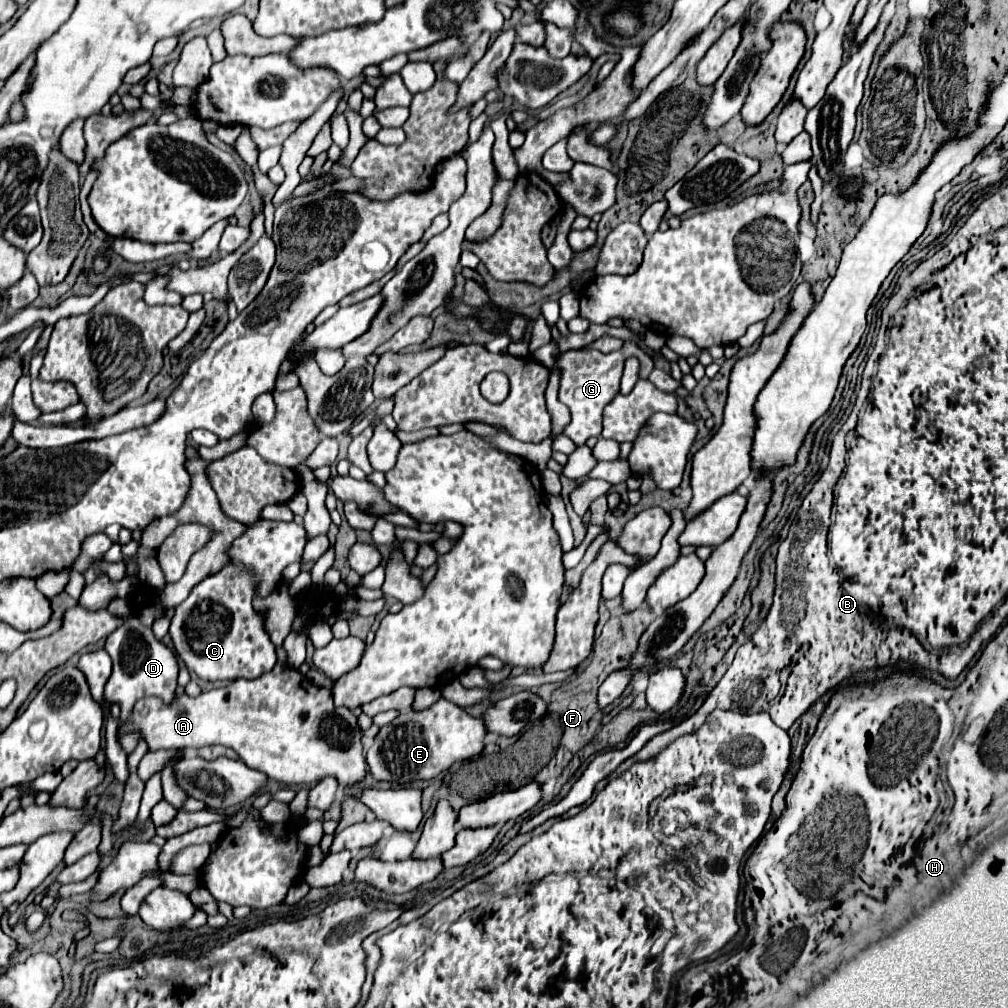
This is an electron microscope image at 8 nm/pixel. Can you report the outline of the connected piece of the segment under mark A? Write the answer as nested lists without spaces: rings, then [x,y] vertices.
[[[276,665],[272,671],[252,681],[238,679],[226,687],[204,691],[198,697],[176,695],[170,705],[162,703],[158,697],[144,697],[132,707],[130,717],[120,723],[116,737],[120,739],[128,733],[138,733],[138,737],[146,741],[148,751],[224,745],[234,749],[240,755],[240,761],[244,761],[248,767],[262,771],[268,775],[268,779],[286,785],[312,785],[328,775],[334,775],[340,785],[346,787],[362,781],[362,777],[368,773],[364,749],[360,743],[362,731],[356,725],[356,717],[350,713],[350,709],[334,707],[332,693],[328,689],[312,685],[300,671],[286,665]]]

